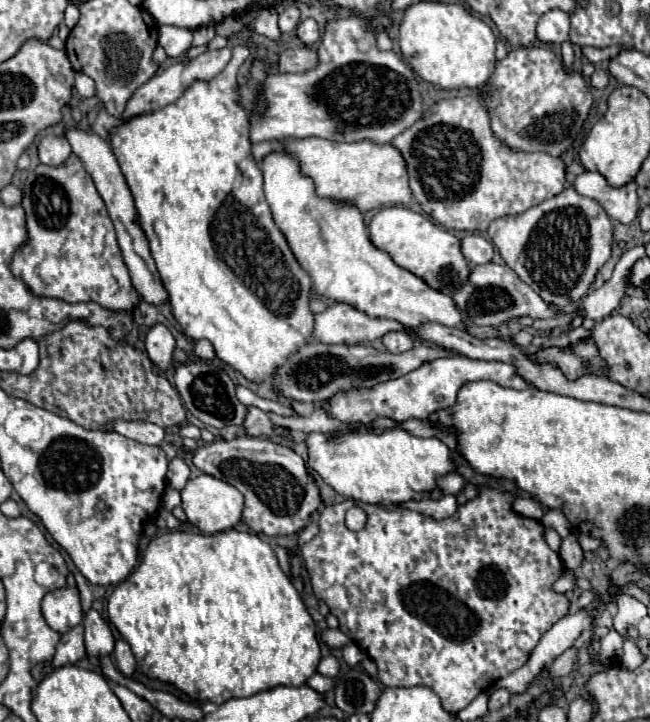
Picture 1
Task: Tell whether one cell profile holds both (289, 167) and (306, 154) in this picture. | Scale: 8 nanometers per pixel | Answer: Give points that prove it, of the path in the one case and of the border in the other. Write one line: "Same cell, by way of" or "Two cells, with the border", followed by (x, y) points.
Two cells, with the border (259, 163), (271, 151), (281, 150), (293, 153), (300, 163), (301, 171), (313, 179), (317, 195), (343, 201), (354, 201), (355, 205), (362, 212)

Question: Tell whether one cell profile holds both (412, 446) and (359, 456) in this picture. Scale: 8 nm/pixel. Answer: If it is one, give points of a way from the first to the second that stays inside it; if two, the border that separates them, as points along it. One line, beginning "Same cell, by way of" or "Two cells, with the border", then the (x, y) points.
Same cell, by way of (386, 452)

